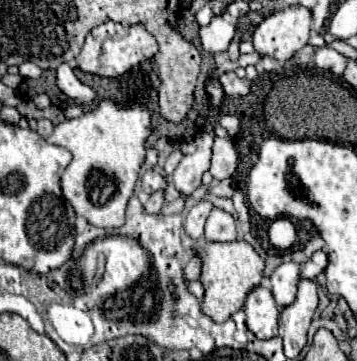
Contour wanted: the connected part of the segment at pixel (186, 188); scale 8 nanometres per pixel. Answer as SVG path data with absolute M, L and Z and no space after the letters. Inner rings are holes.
M198 133L194 141L196 141L196 153L184 155L172 175L172 183L182 195L190 195L194 189L198 189L202 185L202 173L208 171L210 167L212 135Z

